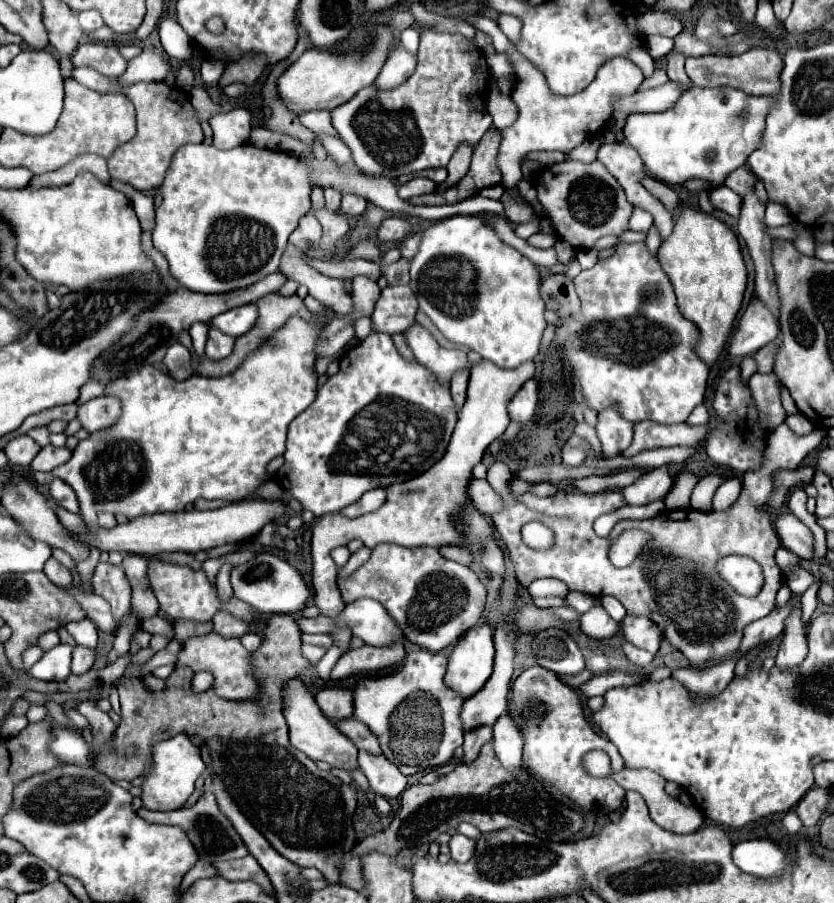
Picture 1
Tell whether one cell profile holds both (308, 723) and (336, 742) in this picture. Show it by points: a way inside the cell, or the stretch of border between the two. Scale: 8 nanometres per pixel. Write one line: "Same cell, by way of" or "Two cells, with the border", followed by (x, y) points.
Same cell, by way of (318, 741)

